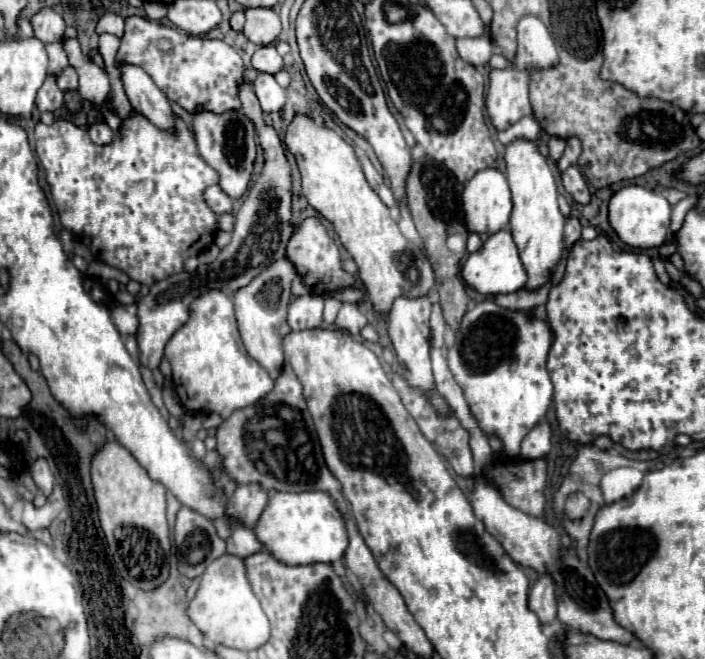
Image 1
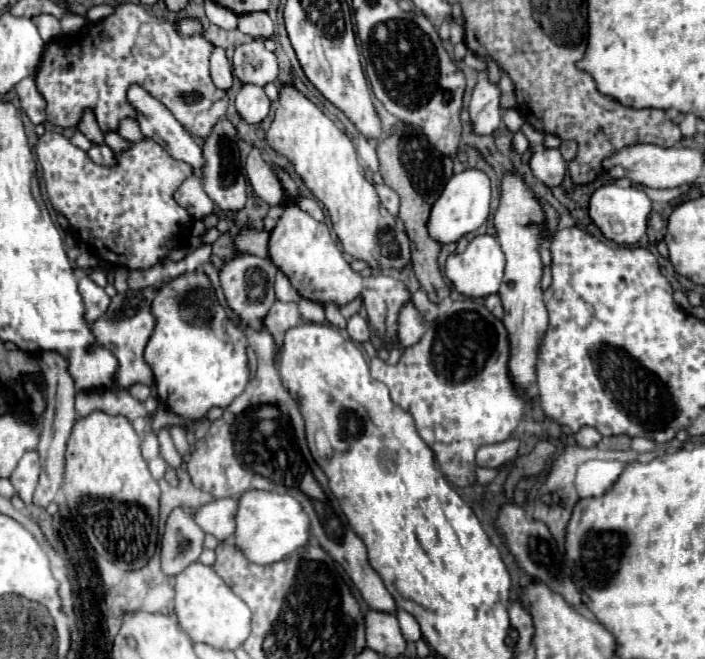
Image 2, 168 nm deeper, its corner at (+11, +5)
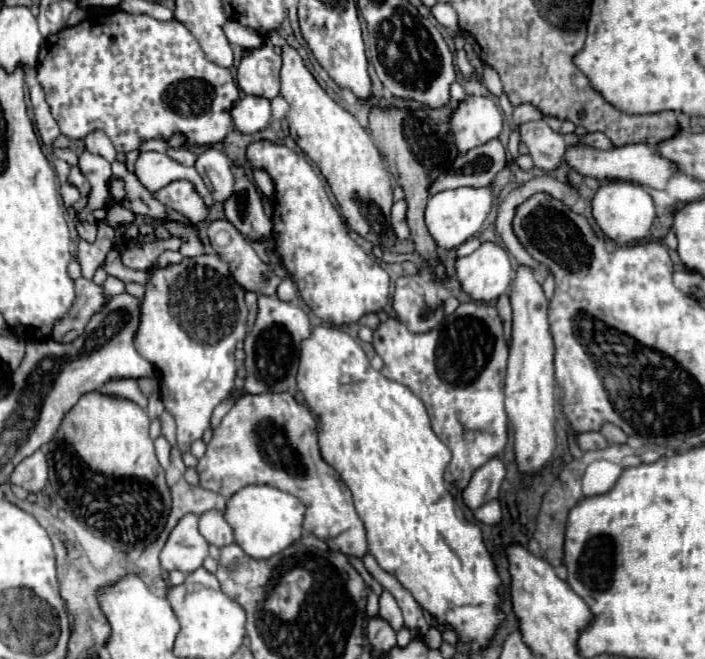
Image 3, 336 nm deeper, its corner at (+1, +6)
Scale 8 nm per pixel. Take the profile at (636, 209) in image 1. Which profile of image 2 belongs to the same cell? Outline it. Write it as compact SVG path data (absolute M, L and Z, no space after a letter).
M617 183L601 185L589 201L589 215L593 223L601 229L601 233L609 241L615 241L619 245L635 245L639 243L641 237L647 235L649 213L651 213L651 199L647 197L643 189L633 187L633 185L629 187L621 187Z

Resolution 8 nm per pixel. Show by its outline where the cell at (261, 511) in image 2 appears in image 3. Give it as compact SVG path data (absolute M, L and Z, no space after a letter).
M251 484L241 488L227 500L223 516L233 528L235 544L239 544L247 556L267 558L275 556L275 552L281 552L283 548L287 548L287 544L293 544L301 536L303 504L299 504L295 496L281 492L275 486Z

